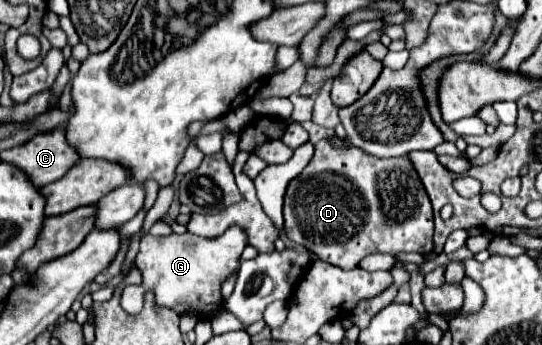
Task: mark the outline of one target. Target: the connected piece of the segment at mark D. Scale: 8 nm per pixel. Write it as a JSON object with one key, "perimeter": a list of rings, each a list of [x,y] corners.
{"perimeter":[[[328,140],[316,144],[316,154],[310,164],[294,178],[286,190],[284,198],[284,228],[292,242],[304,246],[308,252],[316,254],[320,260],[350,270],[360,264],[360,260],[372,252],[386,252],[398,256],[400,252],[418,252],[422,256],[432,252],[432,206],[428,194],[412,168],[412,162],[402,158],[376,158],[360,152],[360,148],[348,144],[336,148]]]}

